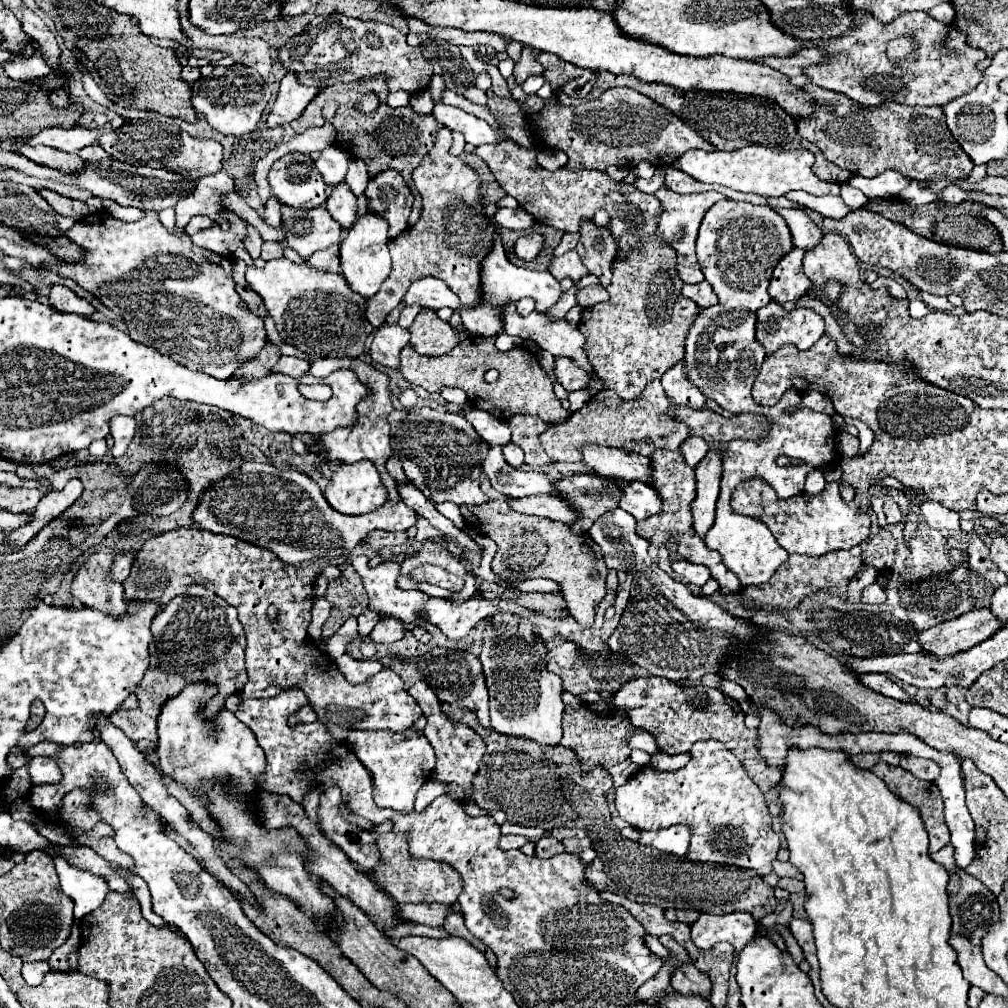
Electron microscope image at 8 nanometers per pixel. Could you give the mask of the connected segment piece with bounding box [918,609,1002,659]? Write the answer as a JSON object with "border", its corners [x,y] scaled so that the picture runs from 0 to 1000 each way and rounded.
{"border":[[[964,604],[944,616],[937,616],[925,624],[911,628],[911,638],[925,652],[942,652],[978,636],[994,620],[984,612],[982,604]]]}

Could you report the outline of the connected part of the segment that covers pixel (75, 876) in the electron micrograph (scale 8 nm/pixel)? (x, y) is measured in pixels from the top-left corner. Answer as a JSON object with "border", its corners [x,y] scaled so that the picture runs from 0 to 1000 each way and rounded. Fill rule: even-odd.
{"border":[[[54,850],[54,858],[60,870],[60,882],[73,894],[73,912],[81,913],[83,908],[91,906],[91,902],[103,896],[107,886],[107,878],[99,874],[99,870],[91,870],[91,866],[83,866],[79,862],[71,862],[63,858],[60,850]]]}

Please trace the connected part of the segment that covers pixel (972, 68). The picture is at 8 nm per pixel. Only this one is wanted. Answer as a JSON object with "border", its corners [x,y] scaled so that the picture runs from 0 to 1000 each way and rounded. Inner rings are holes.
{"border":[[[899,13],[885,25],[873,25],[873,21],[865,21],[865,17],[853,17],[853,21],[857,23],[849,23],[835,37],[800,43],[802,47],[813,49],[821,57],[819,61],[804,64],[796,70],[796,74],[800,74],[804,82],[815,88],[837,92],[857,106],[875,104],[879,100],[935,106],[937,100],[968,88],[968,84],[976,76],[976,72],[968,64],[978,59],[978,53],[962,47],[958,43],[958,37],[946,25],[937,25],[921,17],[919,13]],[[901,33],[905,33],[905,37],[913,41],[913,53],[909,53],[909,57],[901,57],[901,61],[893,61],[893,64],[885,64],[877,49],[883,39]],[[845,55],[853,55],[853,59],[845,63]]]}

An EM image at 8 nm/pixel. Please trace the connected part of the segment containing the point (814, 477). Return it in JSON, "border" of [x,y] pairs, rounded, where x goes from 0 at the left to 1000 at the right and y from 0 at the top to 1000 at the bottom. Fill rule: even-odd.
{"border":[[[813,467],[802,469],[802,473],[800,473],[800,489],[810,491],[810,489],[813,489],[817,485],[817,481],[819,481],[819,477],[817,477],[817,471]]]}

